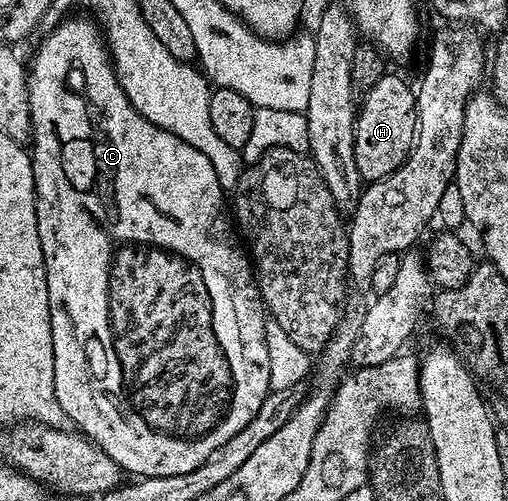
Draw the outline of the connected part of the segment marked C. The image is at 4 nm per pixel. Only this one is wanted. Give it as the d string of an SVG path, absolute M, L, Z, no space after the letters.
M75 16L64 17L60 21L64 22L56 30L48 32L47 39L40 44L39 51L35 54L35 59L29 62L29 73L27 76L27 95L29 96L29 108L31 109L31 136L29 142L30 145L35 145L33 148L30 147L29 153L31 155L33 176L35 177L37 236L41 236L41 252L43 253L45 268L47 269L49 316L51 317L51 331L53 332L53 380L55 381L55 395L61 404L61 408L67 413L67 422L78 433L97 443L119 465L120 471L127 473L128 470L131 476L138 476L139 478L181 476L181 472L193 472L193 468L197 468L202 462L207 460L209 452L214 452L217 448L221 448L221 444L225 444L225 440L231 439L232 436L237 436L237 432L241 432L241 428L245 428L245 424L249 424L249 420L253 420L253 416L257 416L257 408L261 408L265 396L271 390L271 385L269 384L269 348L265 348L265 328L267 327L268 319L265 317L263 299L260 298L259 287L256 285L253 263L248 251L244 247L243 250L239 247L240 239L237 237L236 231L233 229L232 219L229 217L229 202L228 199L227 202L223 199L225 191L223 185L217 180L217 172L213 172L213 164L209 164L209 160L205 160L205 156L201 156L201 152L197 152L197 148L185 144L185 140L173 136L173 132L165 132L165 128L157 128L157 124L145 120L145 116L141 116L137 112L137 108L133 108L129 104L129 96L125 96L125 92L117 80L115 67L98 25L90 17L87 17L88 19L71 17Z

